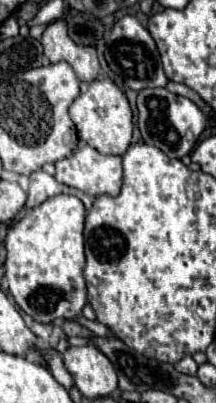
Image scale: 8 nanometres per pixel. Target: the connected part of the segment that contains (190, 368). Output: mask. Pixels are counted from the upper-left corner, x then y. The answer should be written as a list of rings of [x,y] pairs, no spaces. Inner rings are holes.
[[[184,356],[180,362],[176,362],[176,364],[174,364],[174,368],[176,368],[178,372],[182,372],[182,374],[196,374],[198,364],[194,362],[194,358],[192,358],[192,356]]]

